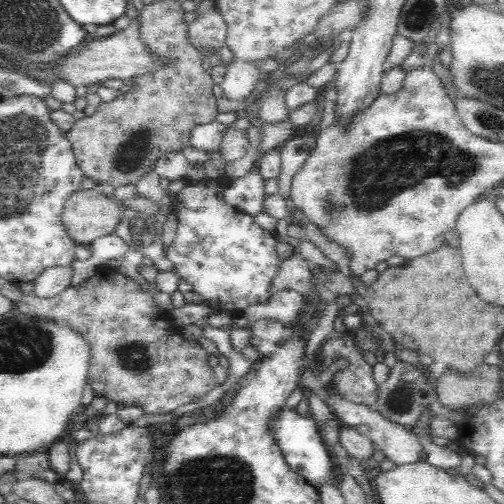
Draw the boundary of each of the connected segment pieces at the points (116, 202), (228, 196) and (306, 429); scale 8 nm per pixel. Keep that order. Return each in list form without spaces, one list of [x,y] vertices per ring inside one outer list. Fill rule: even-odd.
[[[95,189],[77,190],[64,205],[63,223],[67,233],[76,244],[88,246],[97,238],[115,233],[116,227],[122,220],[125,208],[122,201],[113,193],[105,195]]]
[[[256,156],[256,158],[254,158],[252,166],[250,166],[250,170],[248,170],[244,176],[240,178],[227,179],[226,188],[224,188],[224,192],[222,192],[224,201],[226,201],[230,206],[233,206],[239,211],[243,211],[244,214],[252,216],[256,216],[256,214],[262,210],[262,201],[265,198],[264,191],[262,191],[265,182],[261,175],[262,157],[263,156],[257,158]]]
[[[285,404],[276,415],[270,416],[268,427],[270,427],[272,437],[276,439],[276,443],[280,447],[280,452],[283,454],[287,466],[300,474],[306,480],[306,483],[318,488],[324,483],[336,482],[336,479],[334,479],[334,464],[330,460],[330,453],[324,447],[324,441],[318,433],[316,421],[312,416],[302,416],[294,408]]]

